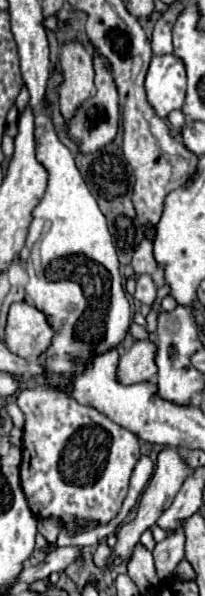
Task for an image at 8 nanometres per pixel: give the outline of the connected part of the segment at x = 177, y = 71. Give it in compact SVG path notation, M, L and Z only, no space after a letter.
M174 54L152 56L148 74L146 74L146 94L148 102L160 118L166 118L172 110L184 106L186 74L184 62Z

